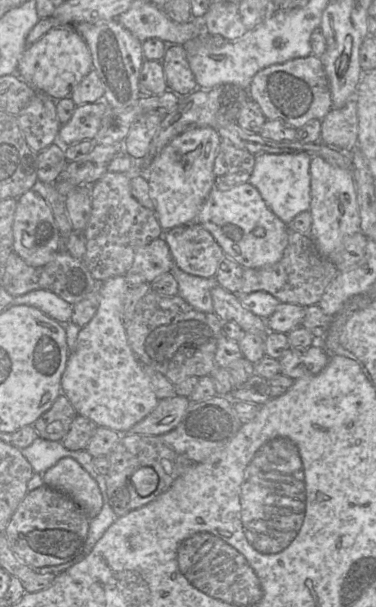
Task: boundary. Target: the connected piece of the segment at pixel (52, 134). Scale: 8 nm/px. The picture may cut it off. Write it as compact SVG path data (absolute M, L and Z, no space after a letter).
M37 91L33 99L17 115L17 122L27 144L35 152L54 143L61 123L57 116L56 101Z

